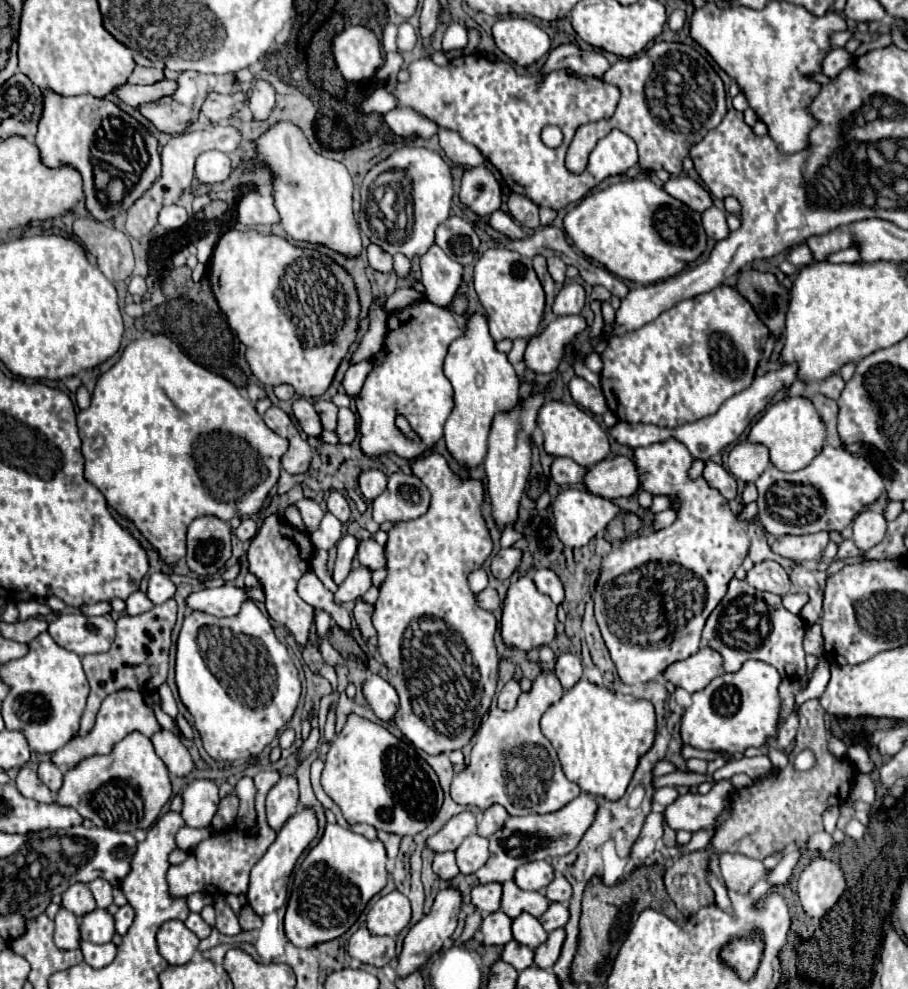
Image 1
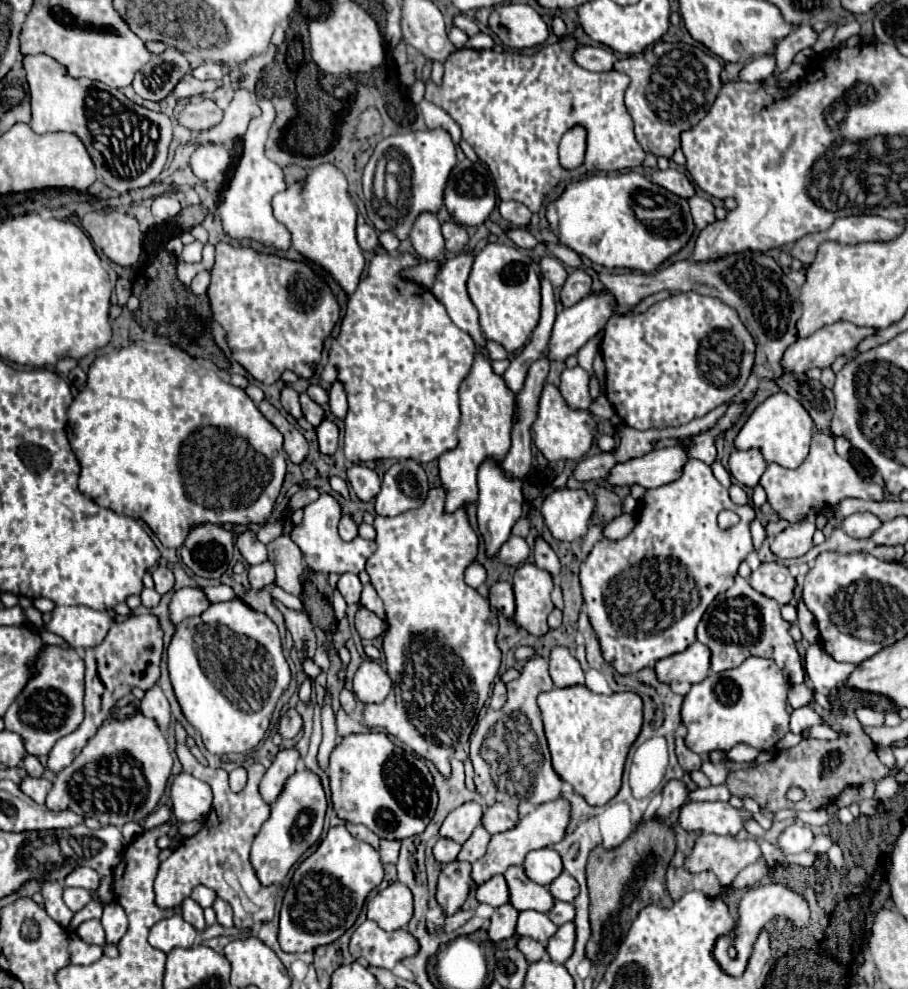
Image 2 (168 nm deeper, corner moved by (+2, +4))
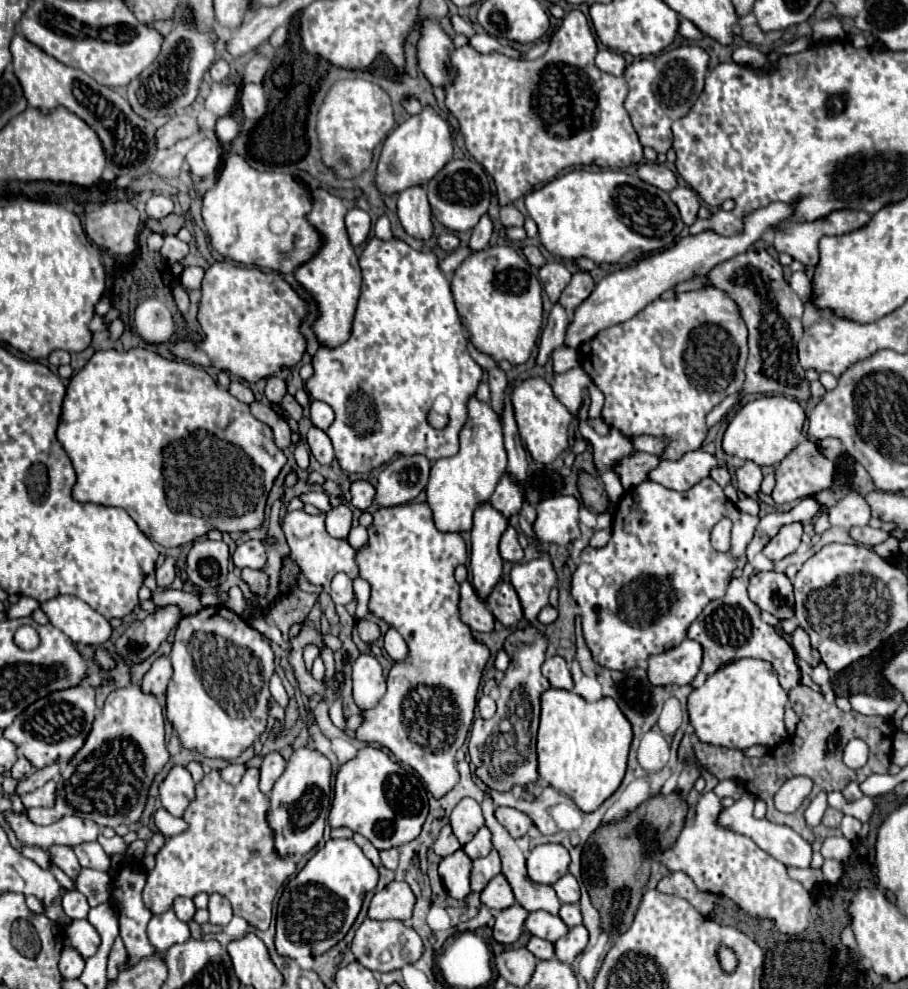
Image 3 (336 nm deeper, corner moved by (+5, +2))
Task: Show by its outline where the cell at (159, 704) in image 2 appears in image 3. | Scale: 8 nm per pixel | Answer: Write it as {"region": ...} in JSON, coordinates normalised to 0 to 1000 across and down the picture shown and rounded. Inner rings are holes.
{"region":[[[183,663],[174,665],[167,671],[167,675],[159,681],[159,686],[154,690],[154,696],[156,696],[156,700],[176,706],[183,700],[187,684],[189,684],[189,671],[187,671],[187,667]]]}

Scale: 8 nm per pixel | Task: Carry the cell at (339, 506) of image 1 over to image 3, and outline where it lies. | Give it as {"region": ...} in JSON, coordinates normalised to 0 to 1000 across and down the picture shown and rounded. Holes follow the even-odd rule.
{"region":[[[326,516],[315,520],[311,536],[319,552],[319,562],[330,572],[330,580],[339,584],[344,590],[361,595],[372,578],[381,578],[385,584],[394,584],[394,570],[392,570],[392,554],[388,554],[383,546],[366,544],[357,534],[357,526],[359,526],[357,518],[339,520],[335,516]]]}

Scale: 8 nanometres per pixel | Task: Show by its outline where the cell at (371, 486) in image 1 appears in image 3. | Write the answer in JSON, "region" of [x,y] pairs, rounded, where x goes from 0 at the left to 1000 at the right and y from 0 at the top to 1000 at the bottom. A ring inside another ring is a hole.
{"region":[[[392,485],[392,487],[388,487],[385,499],[388,499],[388,506],[385,506],[388,512],[392,512],[392,514],[396,514],[396,516],[403,516],[403,514],[410,510],[410,506],[412,506],[414,495],[412,495],[412,491],[410,491],[407,487],[403,487],[403,485]]]}

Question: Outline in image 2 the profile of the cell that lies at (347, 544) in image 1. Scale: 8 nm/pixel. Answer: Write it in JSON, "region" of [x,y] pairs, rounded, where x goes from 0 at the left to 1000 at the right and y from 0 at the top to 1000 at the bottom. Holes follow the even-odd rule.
{"region":[[[378,520],[378,522],[376,522],[376,526],[373,526],[373,542],[376,542],[378,546],[382,546],[382,548],[393,542],[393,530],[391,530],[391,526],[387,524],[387,520]]]}

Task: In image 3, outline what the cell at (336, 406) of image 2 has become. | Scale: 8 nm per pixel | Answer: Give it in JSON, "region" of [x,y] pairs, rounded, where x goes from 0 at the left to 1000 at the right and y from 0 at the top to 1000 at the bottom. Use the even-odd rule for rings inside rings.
{"region":[[[346,404],[346,406],[341,408],[341,425],[344,425],[346,431],[350,431],[352,435],[361,435],[361,431],[368,427],[368,415],[366,415],[359,406]]]}

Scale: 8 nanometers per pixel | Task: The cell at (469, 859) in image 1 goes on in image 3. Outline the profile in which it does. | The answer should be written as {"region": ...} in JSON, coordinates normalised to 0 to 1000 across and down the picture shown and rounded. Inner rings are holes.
{"region":[[[531,835],[524,843],[522,843],[522,847],[515,851],[515,853],[511,853],[511,861],[513,861],[513,866],[518,868],[518,870],[524,870],[524,868],[531,868],[531,866],[535,866],[540,859],[542,859],[542,843],[540,843],[540,839],[535,837],[535,835]]]}

